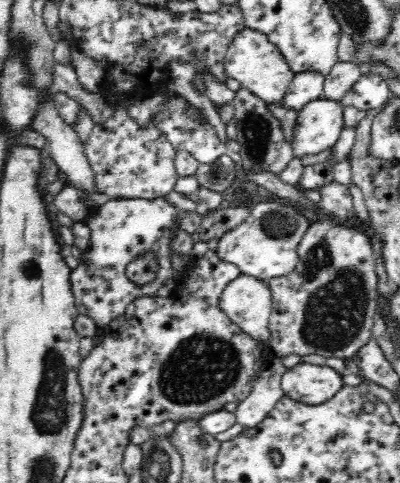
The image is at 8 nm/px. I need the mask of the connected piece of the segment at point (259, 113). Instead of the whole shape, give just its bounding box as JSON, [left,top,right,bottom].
[229,88,295,174]

